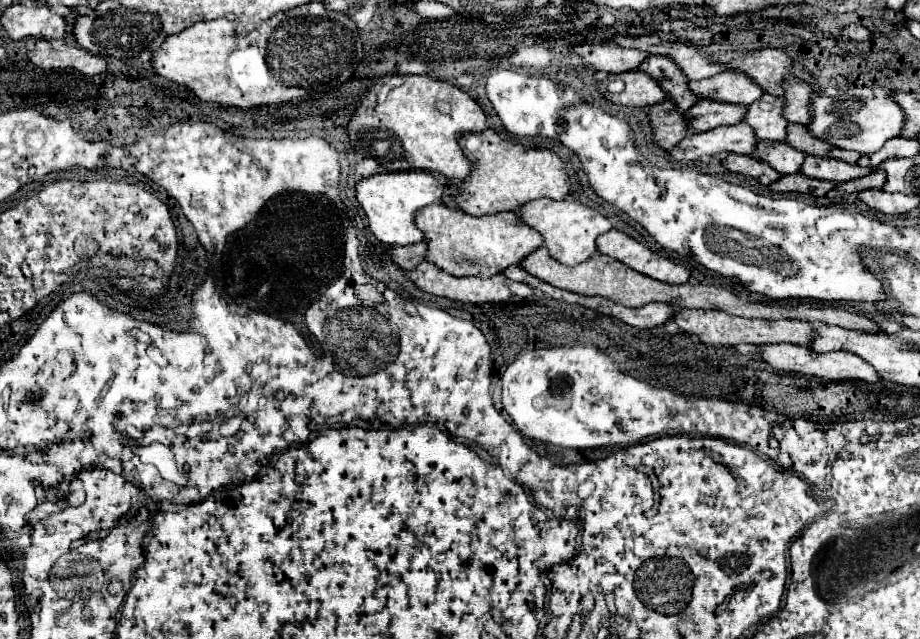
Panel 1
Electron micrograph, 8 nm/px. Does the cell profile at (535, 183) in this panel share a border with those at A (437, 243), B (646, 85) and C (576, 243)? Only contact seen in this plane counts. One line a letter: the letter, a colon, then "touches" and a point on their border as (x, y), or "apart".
A: touches (483, 215)
B: apart
C: touches (542, 197)

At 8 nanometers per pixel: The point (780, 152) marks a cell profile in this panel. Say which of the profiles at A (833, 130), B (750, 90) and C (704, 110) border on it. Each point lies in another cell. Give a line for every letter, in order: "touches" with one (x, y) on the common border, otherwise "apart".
A: apart
B: apart
C: apart

